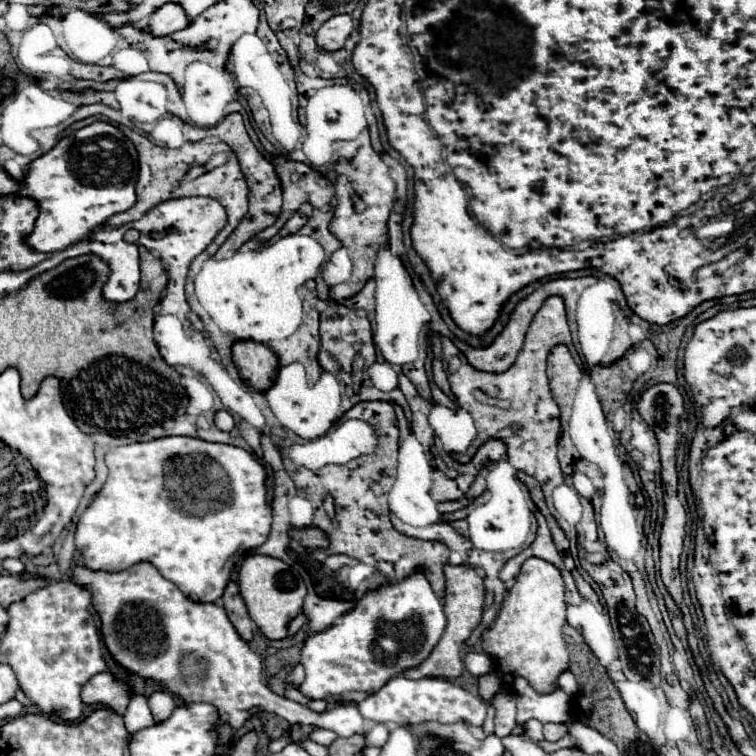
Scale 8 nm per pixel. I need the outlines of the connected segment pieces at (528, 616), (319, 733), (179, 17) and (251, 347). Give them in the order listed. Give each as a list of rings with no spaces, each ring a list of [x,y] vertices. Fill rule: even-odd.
[[[536,557],[528,559],[520,569],[520,575],[516,577],[514,587],[506,593],[502,609],[494,619],[494,623],[490,625],[488,633],[484,633],[484,641],[482,641],[484,653],[488,653],[494,659],[494,665],[496,665],[494,673],[500,677],[500,681],[502,681],[502,675],[524,677],[542,695],[556,691],[560,673],[568,669],[568,651],[562,637],[564,623],[566,623],[566,601],[564,601],[564,581],[560,571],[544,559],[536,559]]]
[[[314,729],[312,731],[312,739],[324,747],[328,747],[334,739],[336,739],[336,733],[334,731],[326,731],[326,729]]]
[[[166,3],[164,7],[156,9],[150,17],[148,17],[148,31],[154,37],[166,37],[170,33],[182,31],[184,27],[188,27],[188,17],[184,15],[184,9],[180,5],[174,3]]]
[[[236,341],[232,357],[242,381],[248,387],[256,391],[268,391],[272,387],[280,361],[270,347],[256,341]]]

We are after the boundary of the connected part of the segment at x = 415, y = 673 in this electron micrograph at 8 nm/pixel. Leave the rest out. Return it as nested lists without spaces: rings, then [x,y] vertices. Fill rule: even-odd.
[[[444,565],[446,575],[446,593],[444,593],[444,613],[446,613],[446,629],[434,651],[422,661],[418,667],[406,669],[404,677],[408,679],[424,679],[424,677],[460,677],[464,671],[460,659],[460,645],[470,637],[472,629],[482,621],[482,605],[484,605],[484,581],[476,573],[476,569],[468,565]]]

